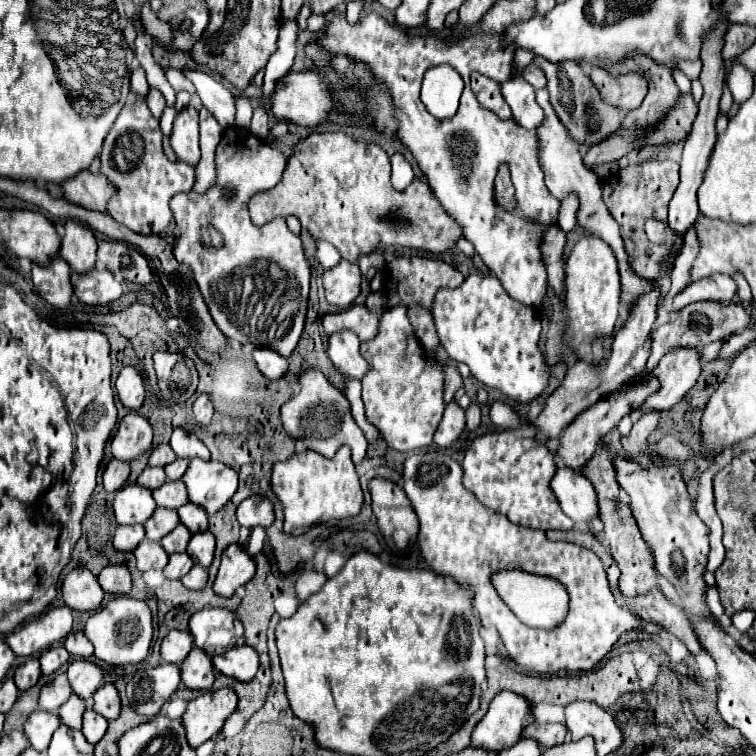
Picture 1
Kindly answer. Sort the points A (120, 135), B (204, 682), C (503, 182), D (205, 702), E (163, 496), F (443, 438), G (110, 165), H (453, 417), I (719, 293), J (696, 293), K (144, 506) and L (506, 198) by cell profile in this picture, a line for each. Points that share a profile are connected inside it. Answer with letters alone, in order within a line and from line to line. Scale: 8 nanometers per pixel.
A G
B
C L
D
E
F H
I J
K

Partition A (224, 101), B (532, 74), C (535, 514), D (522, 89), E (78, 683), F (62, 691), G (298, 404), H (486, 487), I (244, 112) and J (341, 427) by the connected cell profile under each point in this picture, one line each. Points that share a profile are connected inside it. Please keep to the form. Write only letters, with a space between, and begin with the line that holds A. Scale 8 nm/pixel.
A
B
C H
D
E
F
G J
I

